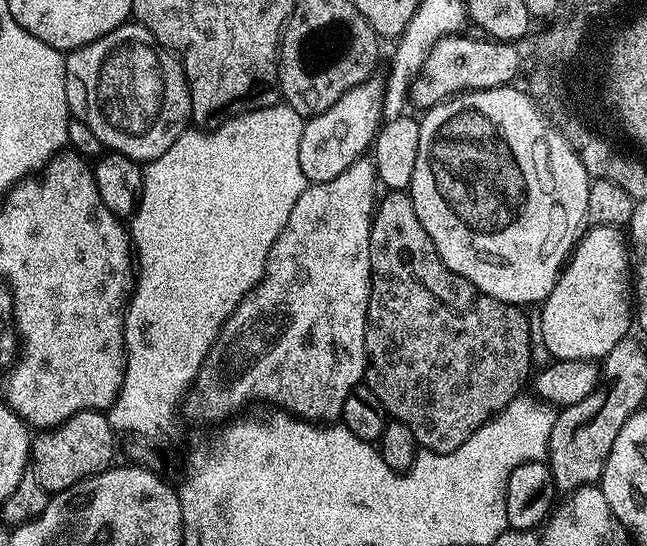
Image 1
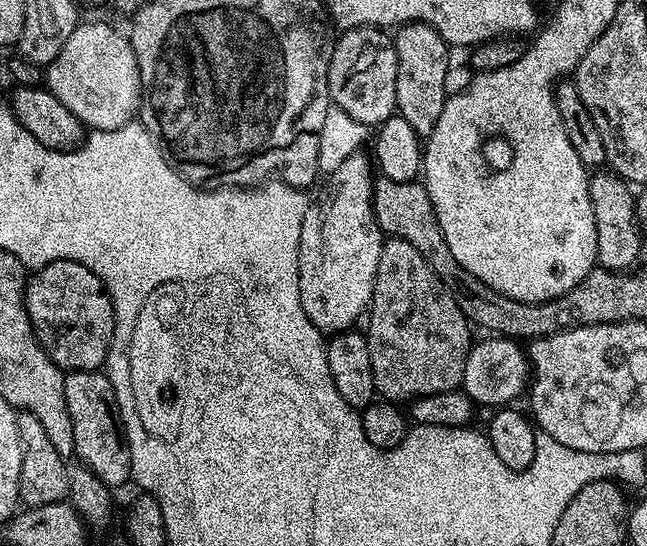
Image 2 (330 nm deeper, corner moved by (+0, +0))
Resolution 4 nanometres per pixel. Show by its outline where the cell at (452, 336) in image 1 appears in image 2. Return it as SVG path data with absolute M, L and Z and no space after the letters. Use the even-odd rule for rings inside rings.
M397 236L384 240L367 320L374 386L383 399L411 402L417 396L442 394L463 385L473 329L426 258Z

